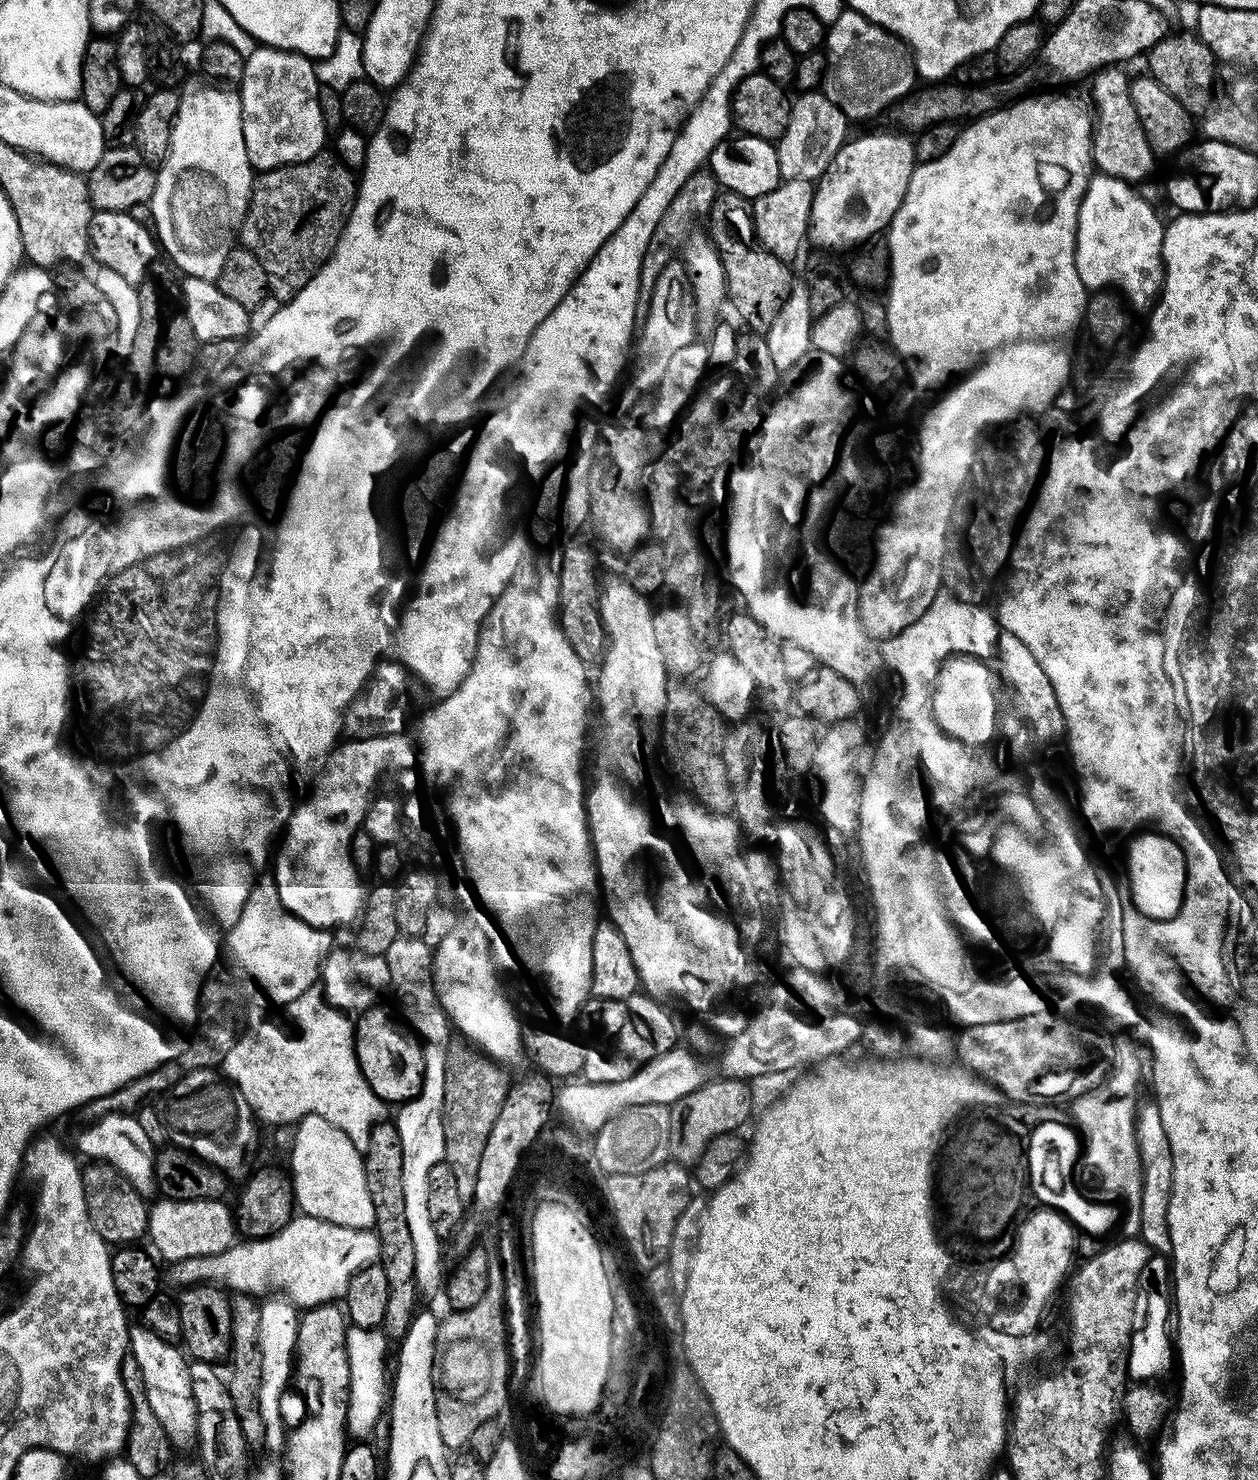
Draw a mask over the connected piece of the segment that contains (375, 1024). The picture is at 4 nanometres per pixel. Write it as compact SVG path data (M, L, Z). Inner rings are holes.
M373 1006L361 1011L360 1021L355 1021L356 1064L360 1067L360 1074L368 1085L368 1091L377 1101L389 1100L392 1104L400 1104L403 1100L411 1101L417 1095L416 1083L420 1080L420 1064L422 1065L420 1044L403 1023L396 1024L395 1018L380 1007Z

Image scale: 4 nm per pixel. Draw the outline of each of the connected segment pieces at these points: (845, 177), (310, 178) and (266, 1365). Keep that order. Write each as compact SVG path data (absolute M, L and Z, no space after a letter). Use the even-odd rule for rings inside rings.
M872 132L857 140L849 139L840 147L834 162L828 167L826 174L820 177L812 193L810 240L811 243L816 243L817 249L833 250L832 248L852 248L855 244L867 245L892 223L894 214L902 206L912 171L918 163L915 146L907 140L907 135L904 136L895 136L892 132Z
M328 150L308 161L284 164L281 168L260 172L253 179L250 202L238 233L238 240L243 248L254 254L254 258L258 258L258 262L262 262L262 270L266 270L269 293L273 297L276 295L277 301L287 302L297 296L306 286L306 282L310 282L310 278L314 278L314 274L331 258L356 205L357 191L357 173L347 168Z
M287 1298L268 1300L259 1305L258 1342L260 1343L260 1413L264 1423L263 1447L283 1449L286 1444L286 1427L280 1417L280 1399L284 1396L294 1372L294 1353L296 1350L296 1326L298 1308Z

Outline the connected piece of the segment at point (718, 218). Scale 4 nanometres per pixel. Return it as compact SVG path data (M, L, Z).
M721 191L719 196L711 201L712 209L708 212L708 224L710 235L716 244L716 249L720 255L720 261L724 267L724 283L732 286L736 276L736 296L740 299L740 316L752 328L757 328L761 334L767 333L772 327L775 316L780 313L784 303L788 300L793 291L794 282L792 276L788 273L789 265L785 261L779 260L774 254L770 254L761 248L757 239L756 231L752 225L752 210L747 199L732 191Z

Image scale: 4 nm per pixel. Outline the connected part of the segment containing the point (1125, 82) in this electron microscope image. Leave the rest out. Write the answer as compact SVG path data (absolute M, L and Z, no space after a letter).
M1120 66L1104 67L1091 77L1093 100L1091 103L1094 105L1092 158L1095 167L1103 175L1137 182L1136 180L1144 180L1151 174L1152 167L1158 163L1158 157L1146 138L1146 130L1142 130L1138 110L1134 110L1130 76L1127 76L1124 70Z

